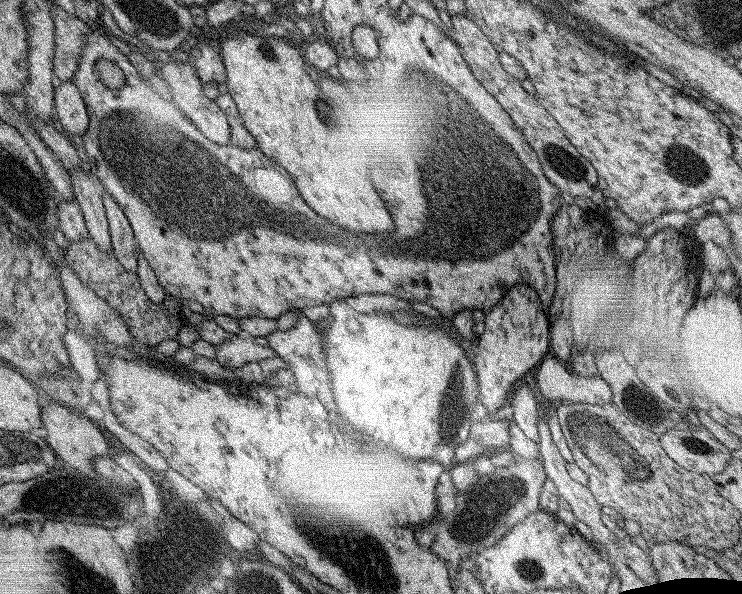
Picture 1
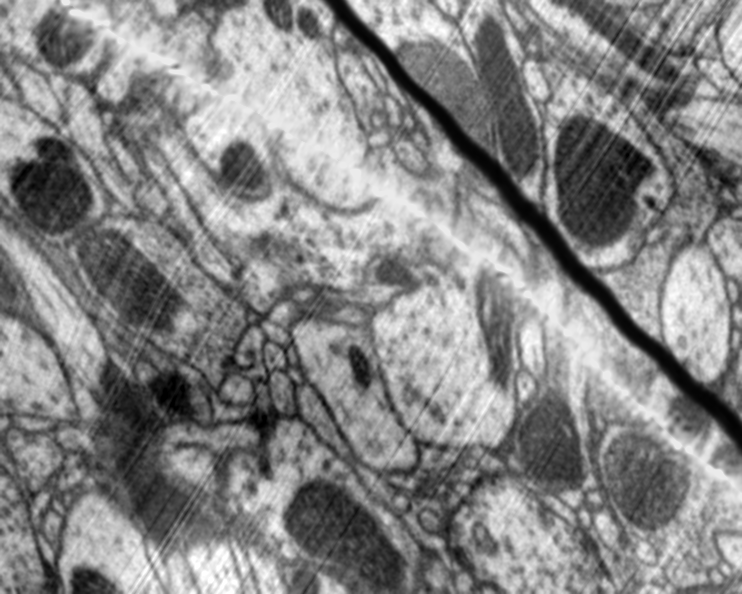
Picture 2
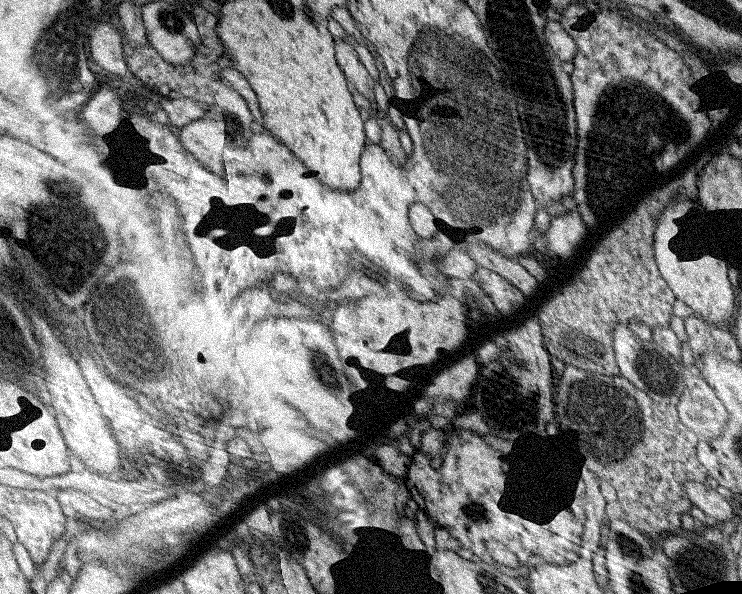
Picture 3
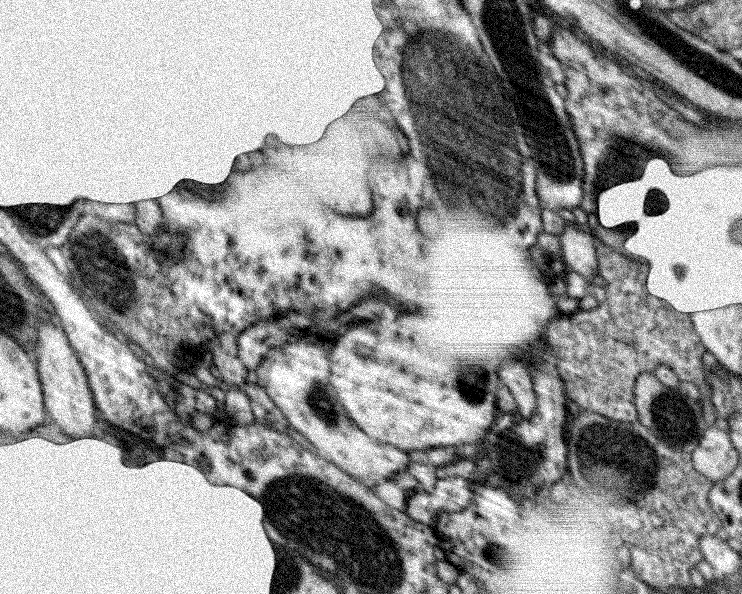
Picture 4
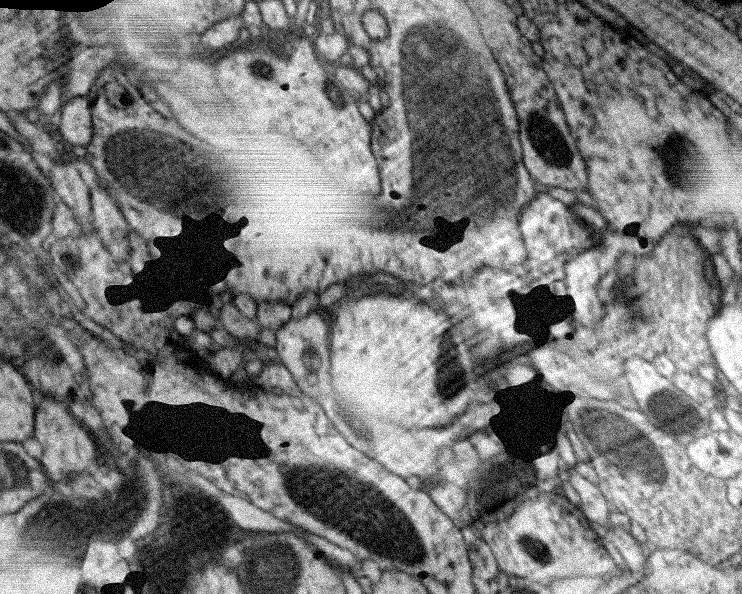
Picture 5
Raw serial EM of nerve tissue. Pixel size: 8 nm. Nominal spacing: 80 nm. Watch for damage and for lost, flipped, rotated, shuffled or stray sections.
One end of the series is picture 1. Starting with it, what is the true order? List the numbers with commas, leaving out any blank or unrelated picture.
1, 5, 4, 3, 2

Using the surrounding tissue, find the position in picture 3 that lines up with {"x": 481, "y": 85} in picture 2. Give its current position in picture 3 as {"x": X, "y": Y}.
{"x": 506, "y": 65}

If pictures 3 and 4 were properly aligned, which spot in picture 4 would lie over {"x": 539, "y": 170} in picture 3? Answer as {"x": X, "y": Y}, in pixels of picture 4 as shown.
{"x": 547, "y": 178}

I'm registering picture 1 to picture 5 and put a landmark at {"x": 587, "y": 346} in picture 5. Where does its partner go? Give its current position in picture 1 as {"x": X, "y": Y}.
{"x": 576, "y": 352}

